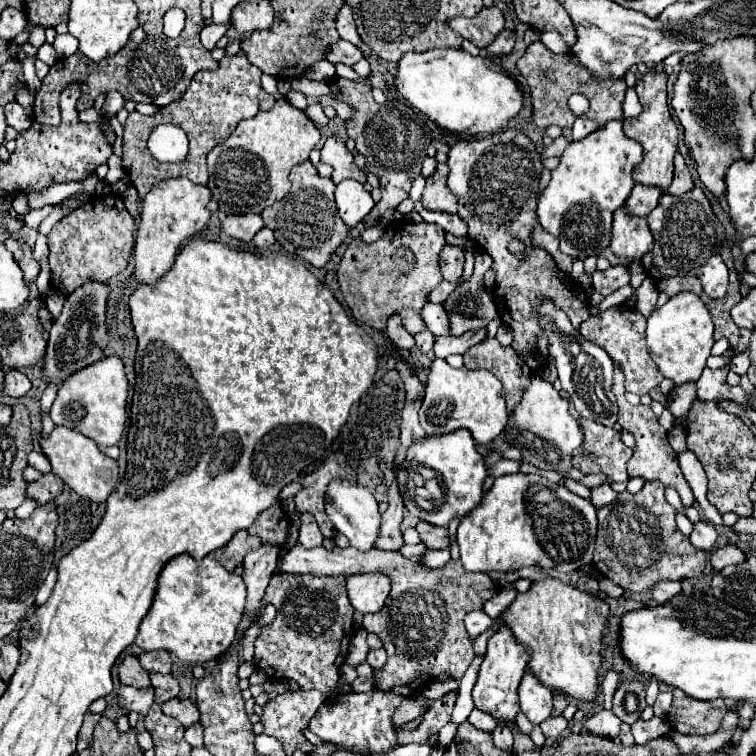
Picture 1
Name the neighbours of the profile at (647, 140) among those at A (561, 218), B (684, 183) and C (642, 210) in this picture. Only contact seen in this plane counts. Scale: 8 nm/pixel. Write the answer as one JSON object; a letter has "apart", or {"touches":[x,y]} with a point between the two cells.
{"A":{"touches":[633,139]},"B":{"touches":[672,172]},"C":{"touches":[650,185]}}

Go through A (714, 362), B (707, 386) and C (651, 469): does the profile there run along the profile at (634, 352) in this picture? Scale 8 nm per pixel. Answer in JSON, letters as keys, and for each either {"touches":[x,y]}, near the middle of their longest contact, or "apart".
{"A":"apart","B":"apart","C":{"touches":[623,376]}}

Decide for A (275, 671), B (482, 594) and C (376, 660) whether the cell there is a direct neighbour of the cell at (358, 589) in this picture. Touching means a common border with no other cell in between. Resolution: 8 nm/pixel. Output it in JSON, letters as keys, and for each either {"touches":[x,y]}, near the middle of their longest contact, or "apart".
{"A":{"touches":[347,595]},"B":{"touches":[383,574]},"C":"apart"}

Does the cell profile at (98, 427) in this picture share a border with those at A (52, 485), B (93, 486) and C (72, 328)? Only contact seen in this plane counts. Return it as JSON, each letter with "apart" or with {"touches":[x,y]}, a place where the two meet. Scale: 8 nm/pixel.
{"A":"apart","B":{"touches":[83,434]},"C":{"touches":[79,369]}}

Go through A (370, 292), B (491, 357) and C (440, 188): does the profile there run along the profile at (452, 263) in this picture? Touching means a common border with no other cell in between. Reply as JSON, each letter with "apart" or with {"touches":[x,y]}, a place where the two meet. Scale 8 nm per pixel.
{"A":{"touches":[438,262]},"B":"apart","C":"apart"}

